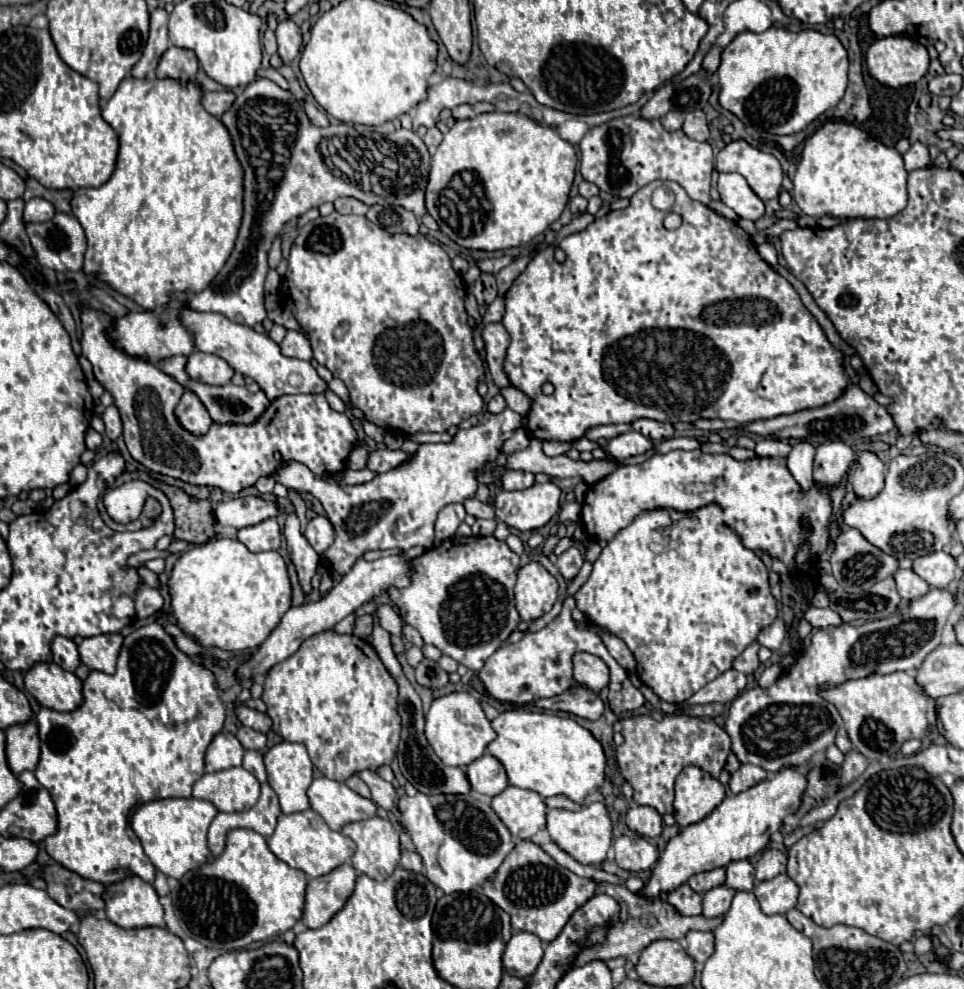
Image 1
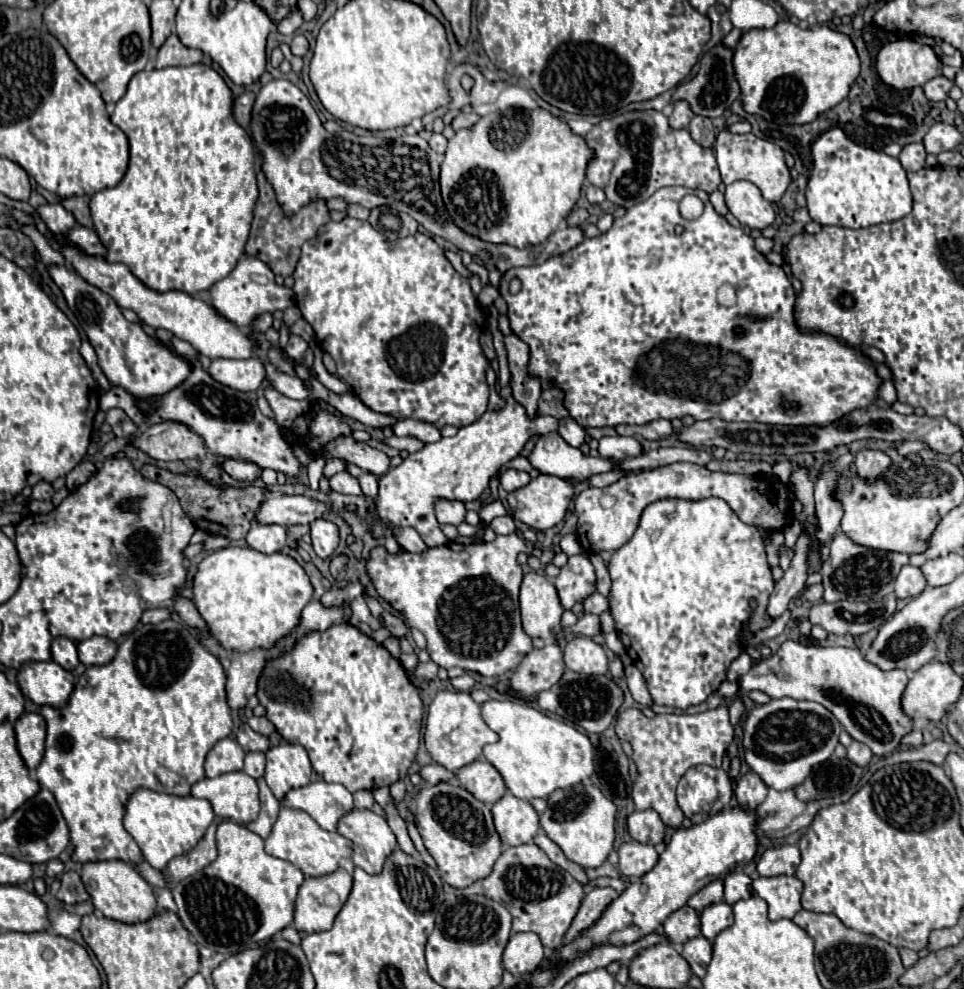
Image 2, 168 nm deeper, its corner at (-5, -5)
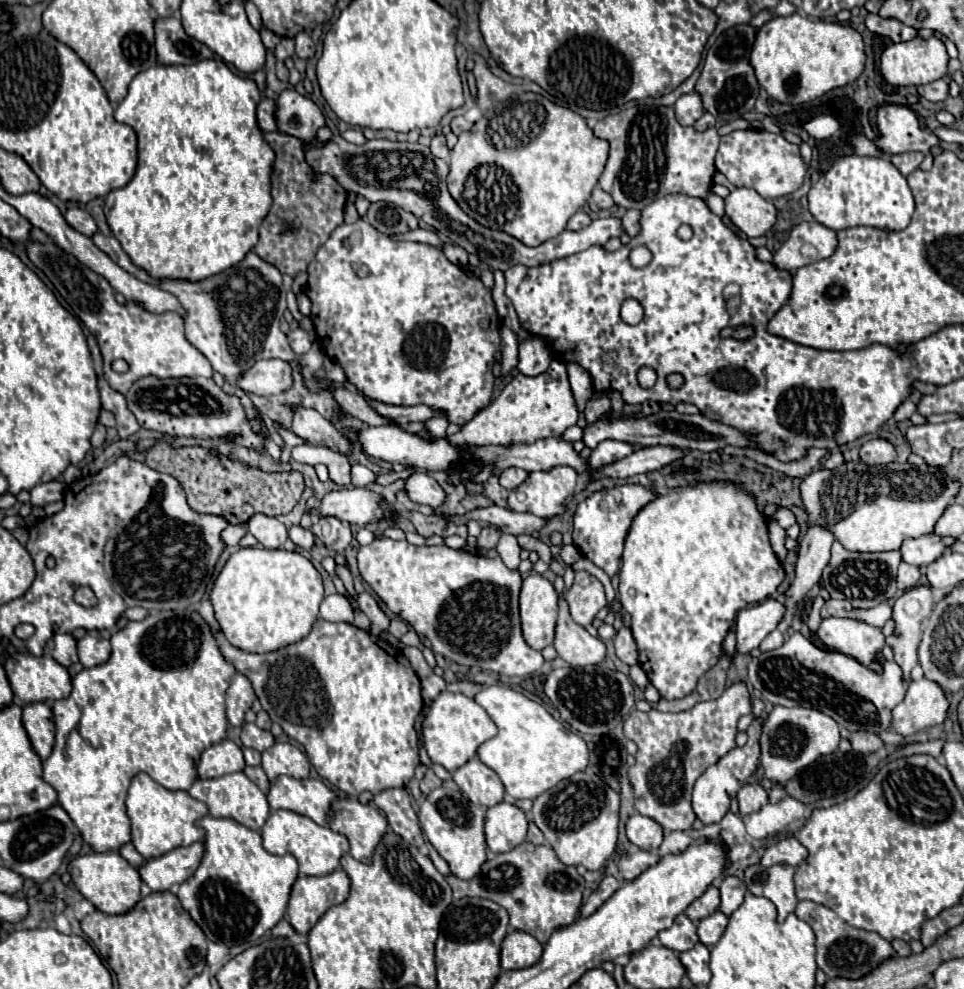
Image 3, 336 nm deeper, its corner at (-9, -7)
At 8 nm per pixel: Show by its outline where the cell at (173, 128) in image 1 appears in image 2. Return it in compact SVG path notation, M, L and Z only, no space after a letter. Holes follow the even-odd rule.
M193 64L187 68L163 68L163 70L141 70L135 74L127 86L127 94L117 102L111 122L119 126L127 138L129 138L129 148L131 148L131 160L129 160L129 170L125 178L109 190L101 190L91 196L91 218L95 224L95 230L101 238L101 242L109 248L107 260L109 262L121 262L127 264L129 270L149 288L157 292L167 292L167 290L181 290L187 294L197 294L207 288L211 288L215 282L223 280L231 270L237 266L241 254L245 252L245 244L249 238L251 222L253 222L253 208L257 202L257 180L255 180L255 148L251 136L235 122L233 118L233 92L223 80L223 76L205 66L205 64Z

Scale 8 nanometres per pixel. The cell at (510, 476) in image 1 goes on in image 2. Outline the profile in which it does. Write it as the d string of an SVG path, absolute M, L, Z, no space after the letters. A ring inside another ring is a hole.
M507 470L507 472L503 472L503 474L501 474L499 484L501 484L501 486L507 490L507 492L513 492L513 490L517 490L517 488L525 486L529 480L531 480L531 476L529 476L527 472L519 472L519 470Z

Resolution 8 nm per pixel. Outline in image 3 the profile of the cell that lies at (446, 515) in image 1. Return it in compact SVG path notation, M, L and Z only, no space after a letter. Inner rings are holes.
M413 472L405 480L405 492L407 492L411 502L425 504L433 510L439 510L445 504L443 488L431 476L427 476L423 472Z

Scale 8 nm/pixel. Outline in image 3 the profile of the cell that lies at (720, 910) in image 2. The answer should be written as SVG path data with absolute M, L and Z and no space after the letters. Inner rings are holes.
M717 910L715 914L703 918L703 920L699 922L699 928L697 928L699 940L701 940L707 948L713 948L713 946L719 942L719 938L723 936L723 932L725 932L725 928L727 928L727 922L729 922L729 918L727 918L723 912L719 912L719 910Z

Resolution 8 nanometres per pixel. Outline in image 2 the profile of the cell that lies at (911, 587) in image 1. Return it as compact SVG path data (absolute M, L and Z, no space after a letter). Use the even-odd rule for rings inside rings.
M911 564L903 566L899 576L897 576L897 582L895 582L895 596L897 598L913 598L917 594L921 594L925 590L927 582L923 578L923 572Z

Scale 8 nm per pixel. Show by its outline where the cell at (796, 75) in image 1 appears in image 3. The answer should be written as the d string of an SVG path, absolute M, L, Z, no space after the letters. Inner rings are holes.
M797 12L773 20L775 22L767 22L757 30L749 56L755 78L771 100L799 106L817 100L835 88L847 86L861 76L865 68L865 50L857 30L835 22L809 20Z

